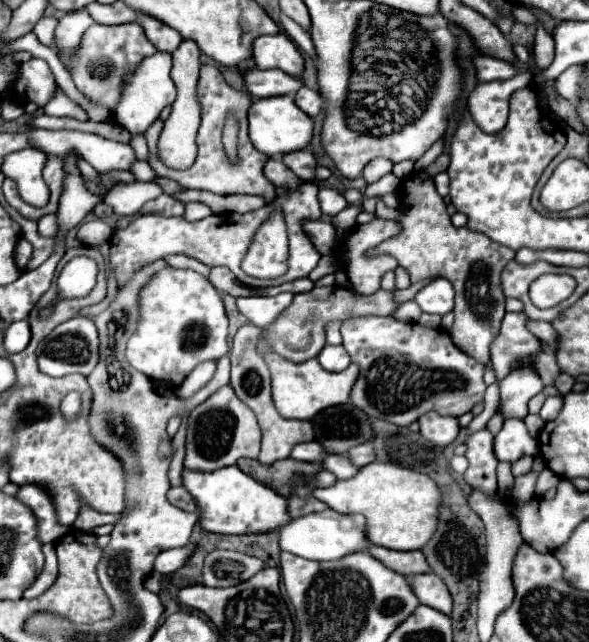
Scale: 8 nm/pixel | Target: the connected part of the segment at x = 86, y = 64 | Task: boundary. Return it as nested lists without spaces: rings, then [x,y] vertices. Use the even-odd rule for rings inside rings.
[[[93,23],[85,31],[85,37],[81,39],[77,53],[69,63],[65,63],[65,67],[71,73],[75,87],[83,95],[87,95],[93,103],[105,105],[109,111],[113,111],[137,63],[141,63],[145,57],[151,57],[153,53],[157,53],[155,45],[145,37],[143,29],[137,23],[115,27]]]

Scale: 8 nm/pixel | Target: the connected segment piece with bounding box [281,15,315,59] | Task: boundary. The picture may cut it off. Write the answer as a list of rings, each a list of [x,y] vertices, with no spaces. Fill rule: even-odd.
[[[281,15],[281,25],[283,25],[285,33],[297,43],[297,47],[303,49],[303,51],[313,59],[313,57],[315,57],[315,47],[313,47],[311,35],[309,35],[305,29],[301,29],[301,27],[299,27],[291,17],[287,17],[287,15]]]

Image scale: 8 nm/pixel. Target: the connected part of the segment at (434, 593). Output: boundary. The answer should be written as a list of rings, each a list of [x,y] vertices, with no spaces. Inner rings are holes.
[[[435,573],[413,575],[413,577],[409,577],[409,585],[421,603],[425,603],[427,607],[433,607],[445,615],[451,615],[453,601],[451,601],[449,589],[441,581],[441,577],[437,577]]]

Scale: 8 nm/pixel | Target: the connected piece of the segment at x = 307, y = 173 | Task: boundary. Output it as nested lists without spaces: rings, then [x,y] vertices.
[[[301,149],[297,153],[287,153],[285,157],[281,157],[281,161],[301,179],[309,179],[313,181],[315,179],[315,167],[317,167],[317,161],[313,157],[313,153],[309,149]]]

